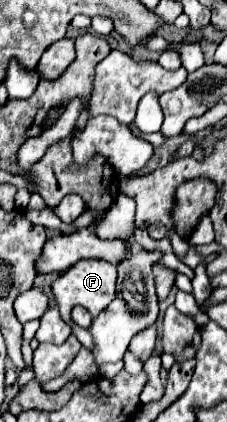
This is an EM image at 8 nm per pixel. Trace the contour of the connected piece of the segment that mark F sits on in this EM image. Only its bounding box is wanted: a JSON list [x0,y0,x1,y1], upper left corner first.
[52,260,116,322]

